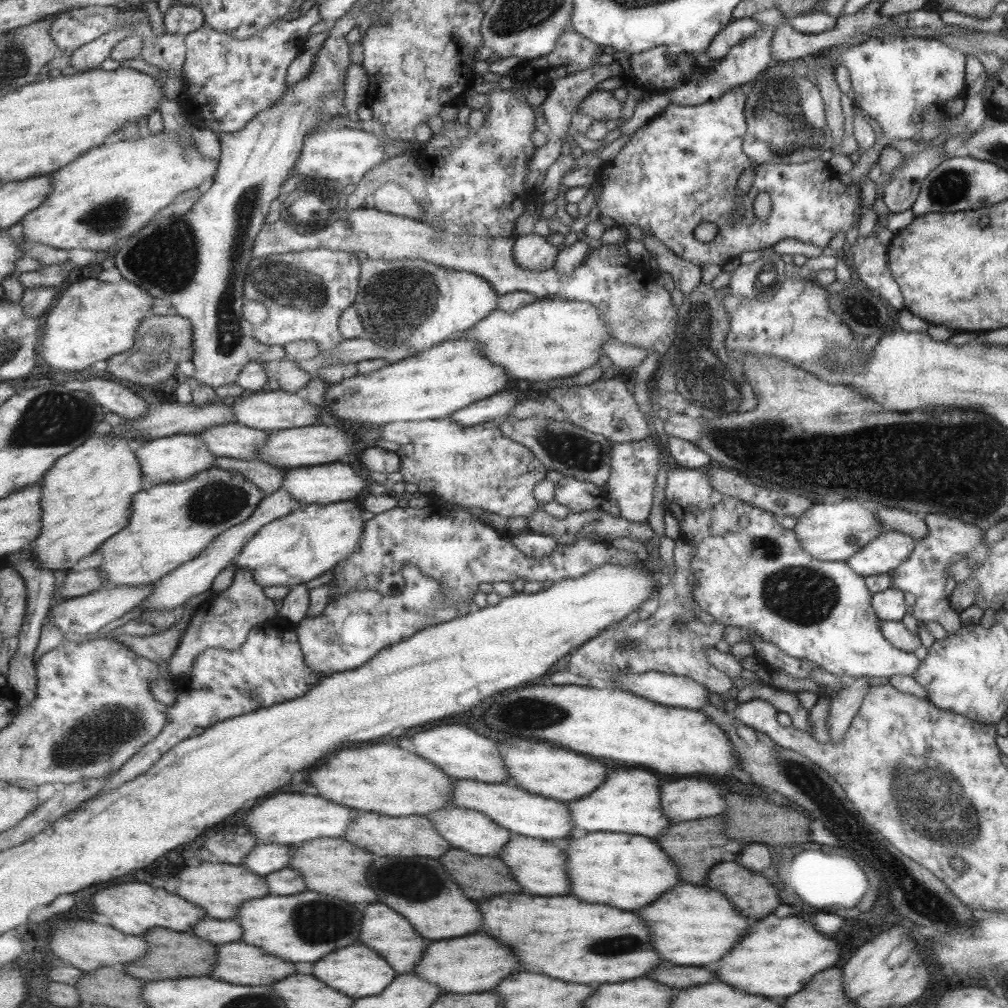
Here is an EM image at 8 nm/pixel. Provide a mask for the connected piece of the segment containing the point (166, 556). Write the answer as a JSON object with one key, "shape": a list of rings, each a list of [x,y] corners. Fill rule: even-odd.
{"shape":[[[216,466],[198,473],[182,483],[167,483],[144,490],[133,504],[130,526],[113,536],[101,549],[103,562],[100,568],[106,572],[110,584],[116,586],[146,586],[157,584],[182,565],[200,557],[224,532],[246,523],[261,506],[267,495],[242,474]]]}

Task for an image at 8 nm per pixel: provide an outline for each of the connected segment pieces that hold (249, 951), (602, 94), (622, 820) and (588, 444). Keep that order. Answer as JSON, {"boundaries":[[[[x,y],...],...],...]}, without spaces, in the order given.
{"boundaries":[[[[234,942],[234,944],[220,946],[217,966],[213,977],[230,980],[232,984],[270,986],[274,982],[290,976],[290,974],[296,974],[296,972],[298,972],[298,966],[296,964],[290,964],[289,961],[282,960],[282,956],[268,954],[264,948],[258,948],[258,946],[252,946],[252,944],[246,944],[246,942]]],[[[594,89],[578,104],[578,111],[592,116],[596,121],[616,120],[622,116],[623,103],[614,97],[613,91]]],[[[618,768],[614,772],[610,771],[610,778],[606,778],[606,784],[594,790],[594,794],[570,801],[569,804],[574,812],[574,824],[580,830],[588,830],[589,833],[621,832],[656,839],[674,824],[670,822],[662,807],[660,780],[652,772],[638,768]]],[[[544,415],[526,420],[506,417],[501,420],[500,427],[506,436],[525,444],[537,453],[538,458],[550,469],[557,470],[566,477],[576,477],[578,480],[606,488],[612,462],[612,442],[606,436],[590,432],[574,424],[572,420],[550,419]]]]}

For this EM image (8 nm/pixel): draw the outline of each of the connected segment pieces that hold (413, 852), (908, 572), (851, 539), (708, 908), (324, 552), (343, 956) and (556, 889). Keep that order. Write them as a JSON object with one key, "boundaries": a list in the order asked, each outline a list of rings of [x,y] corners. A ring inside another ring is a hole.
{"boundaries":[[[[366,812],[358,815],[358,820],[354,827],[350,828],[350,834],[345,836],[354,844],[370,852],[374,852],[378,857],[397,857],[405,858],[408,856],[421,856],[440,858],[446,856],[450,849],[455,848],[446,836],[438,830],[437,825],[429,816],[386,816],[375,812]]],[[[930,514],[924,520],[929,531],[922,540],[916,539],[917,544],[910,557],[893,571],[893,586],[916,596],[915,604],[910,609],[915,619],[923,623],[939,623],[948,633],[956,633],[964,622],[960,612],[952,608],[951,600],[946,597],[946,578],[950,568],[947,564],[956,554],[966,555],[966,560],[982,562],[986,559],[990,546],[984,545],[986,532],[962,520],[950,519],[950,516],[942,514]]],[[[844,500],[840,504],[816,504],[794,522],[792,529],[801,548],[810,557],[832,561],[848,560],[883,531],[874,510],[858,504],[856,500]]],[[[680,882],[666,890],[654,904],[638,909],[652,934],[652,948],[668,962],[680,966],[706,966],[720,960],[740,940],[750,922],[738,914],[734,904],[715,888],[690,882]]],[[[362,500],[344,501],[334,504],[303,503],[293,514],[266,525],[246,546],[243,554],[237,558],[240,567],[253,570],[258,582],[265,587],[297,586],[312,582],[326,572],[334,570],[344,559],[352,557],[361,540],[366,536],[366,525],[362,518],[365,510]]],[[[354,944],[350,948],[342,948],[334,952],[332,956],[326,956],[326,960],[320,960],[316,964],[316,976],[320,980],[326,980],[330,986],[338,988],[340,992],[346,992],[348,996],[366,998],[366,996],[382,994],[398,978],[398,972],[392,968],[392,964],[386,958],[382,958],[372,948],[364,944]]],[[[516,834],[514,839],[506,847],[506,851],[500,855],[506,864],[510,864],[514,876],[526,893],[538,896],[560,896],[572,894],[574,882],[572,874],[568,872],[570,852],[564,848],[554,846],[550,840],[532,838],[531,836]]]]}

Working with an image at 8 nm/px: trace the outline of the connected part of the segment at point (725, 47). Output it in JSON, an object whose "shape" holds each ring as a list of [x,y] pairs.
{"shape":[[[742,18],[730,22],[715,38],[708,48],[708,56],[714,58],[715,64],[736,45],[741,44],[763,28],[756,20]]]}

